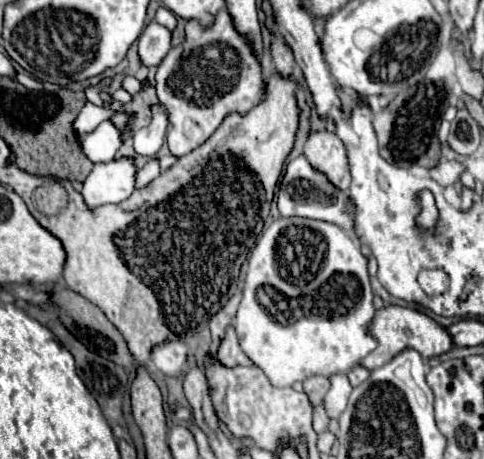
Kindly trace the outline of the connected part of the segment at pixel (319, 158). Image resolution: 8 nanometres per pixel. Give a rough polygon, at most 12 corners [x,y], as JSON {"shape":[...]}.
{"shape":[[312,133],[304,155],[334,187],[348,191],[350,167],[338,135]]}

